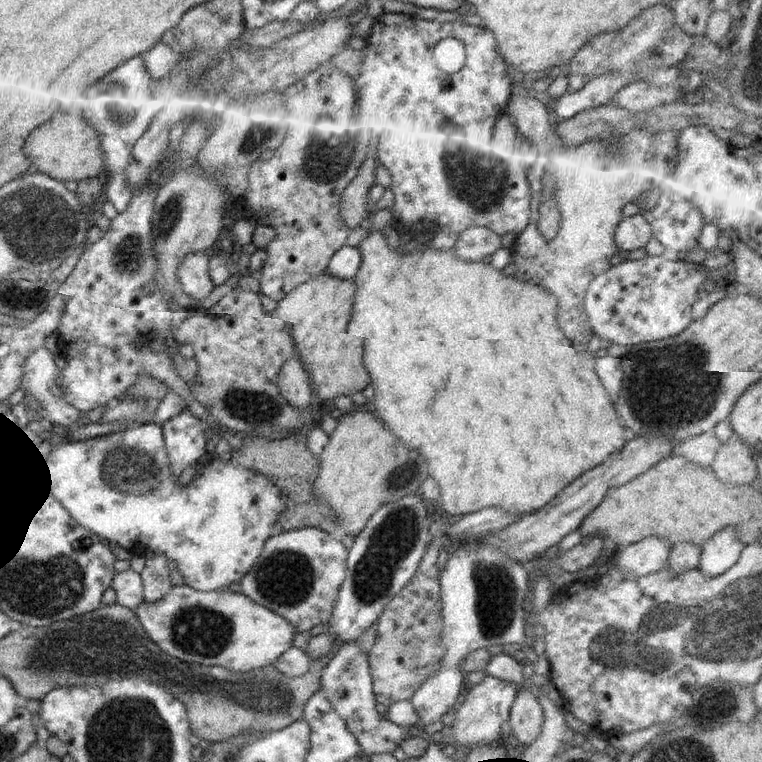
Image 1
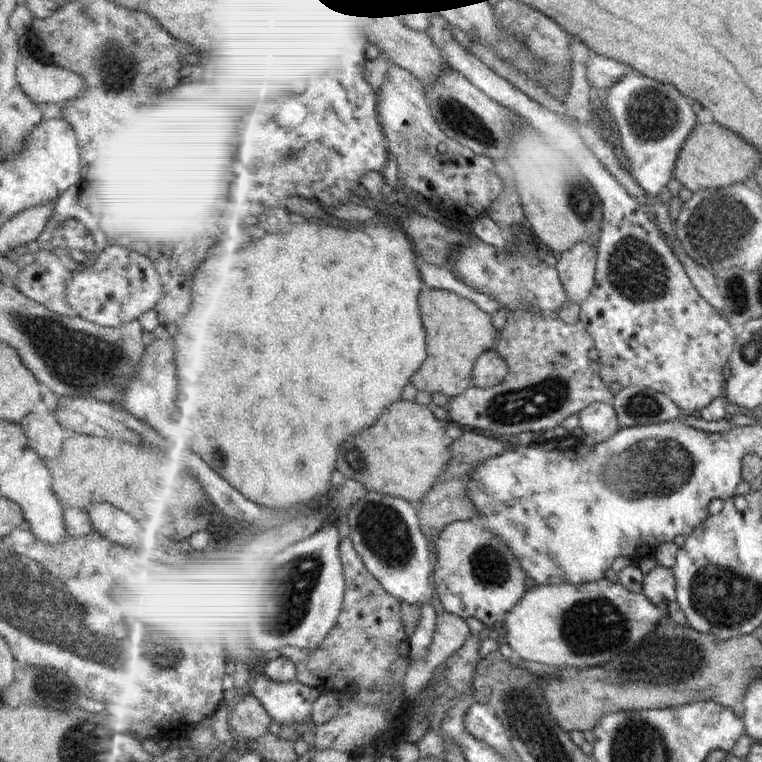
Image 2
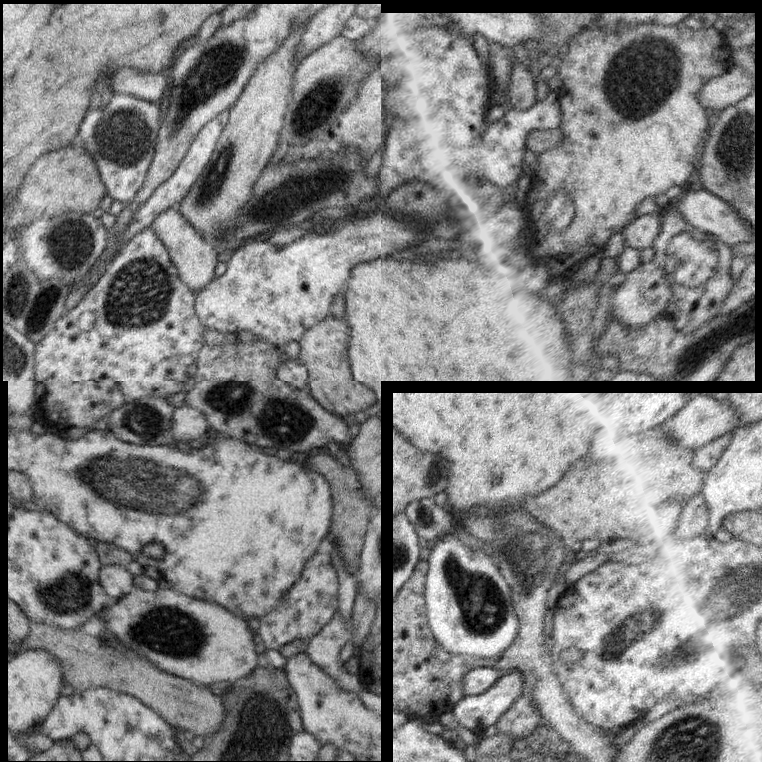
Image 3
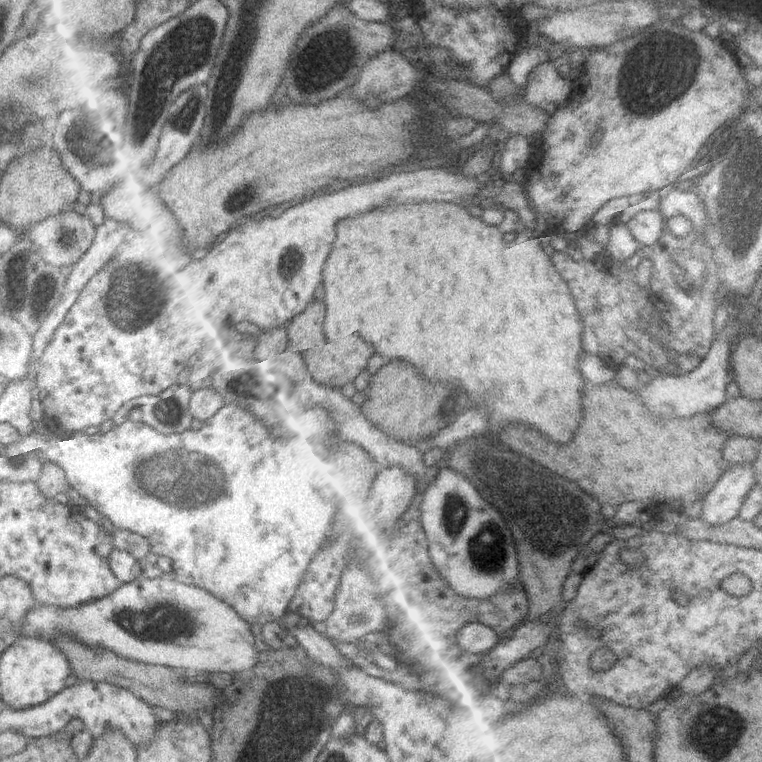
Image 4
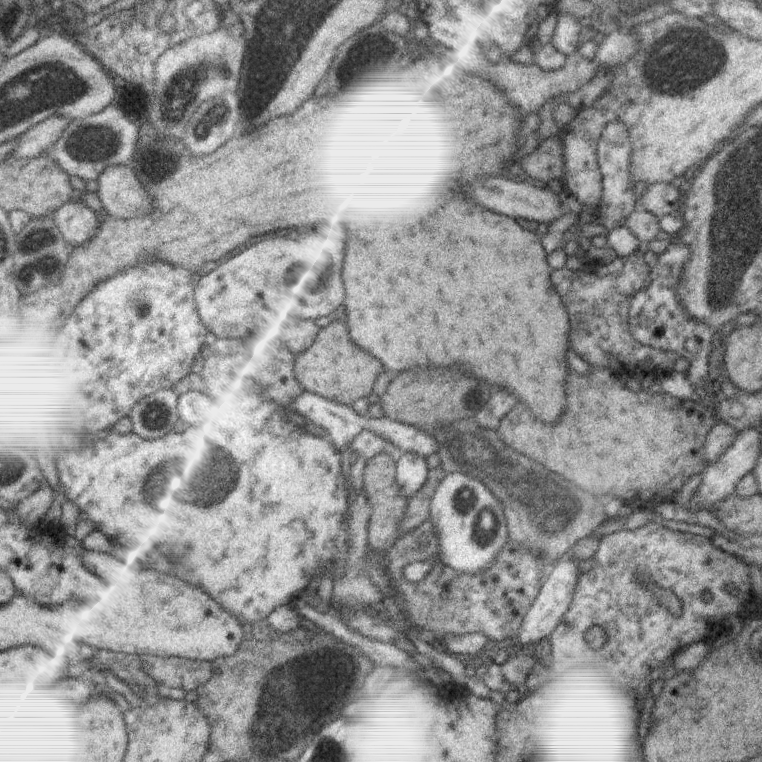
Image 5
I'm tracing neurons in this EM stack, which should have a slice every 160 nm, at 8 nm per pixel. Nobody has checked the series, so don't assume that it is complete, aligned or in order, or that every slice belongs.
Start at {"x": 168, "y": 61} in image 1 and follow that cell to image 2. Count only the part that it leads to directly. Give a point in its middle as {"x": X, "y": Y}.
{"x": 603, "y": 73}

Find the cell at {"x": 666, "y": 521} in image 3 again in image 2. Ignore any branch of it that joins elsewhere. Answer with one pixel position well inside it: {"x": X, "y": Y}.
{"x": 118, "y": 527}

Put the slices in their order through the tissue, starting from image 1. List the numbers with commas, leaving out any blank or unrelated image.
1, 2, 3, 4, 5

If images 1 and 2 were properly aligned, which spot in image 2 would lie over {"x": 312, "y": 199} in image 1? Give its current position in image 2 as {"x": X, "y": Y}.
{"x": 453, "y": 205}

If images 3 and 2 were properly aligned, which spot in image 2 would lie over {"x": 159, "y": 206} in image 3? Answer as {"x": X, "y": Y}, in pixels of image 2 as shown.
{"x": 618, "y": 194}

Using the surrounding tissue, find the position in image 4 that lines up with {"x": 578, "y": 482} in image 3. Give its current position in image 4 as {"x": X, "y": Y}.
{"x": 597, "y": 452}

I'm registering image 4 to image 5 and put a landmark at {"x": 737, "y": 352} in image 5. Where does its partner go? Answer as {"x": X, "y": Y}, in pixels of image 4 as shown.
{"x": 743, "y": 356}

